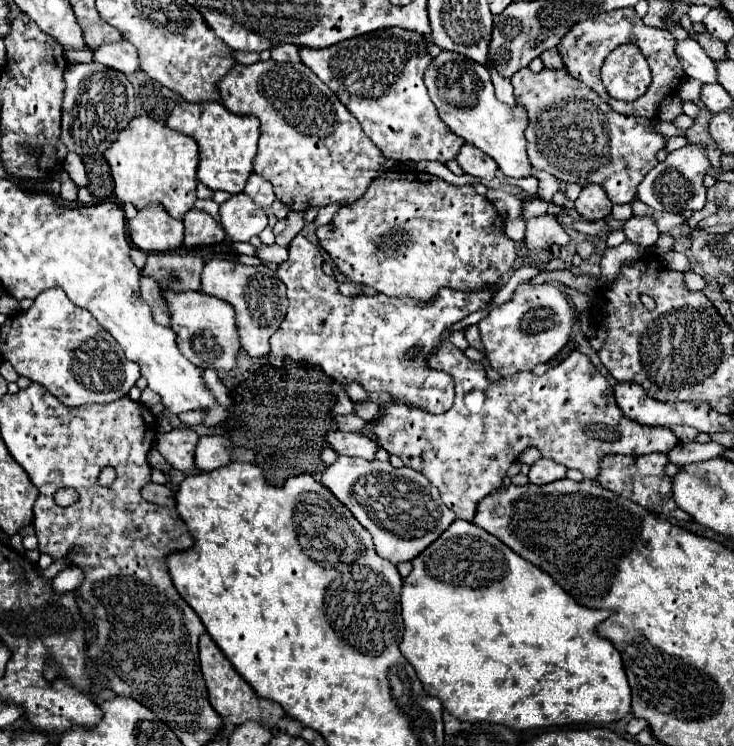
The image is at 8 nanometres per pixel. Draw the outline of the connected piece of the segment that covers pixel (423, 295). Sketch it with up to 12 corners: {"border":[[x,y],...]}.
{"border":[[389,170],[317,228],[351,282],[429,304],[515,242],[471,184]]}

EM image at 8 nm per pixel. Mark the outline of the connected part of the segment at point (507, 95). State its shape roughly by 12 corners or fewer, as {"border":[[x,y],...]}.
{"border":[[491,70],[497,98],[515,104],[513,86],[507,78],[501,78],[497,70]]}

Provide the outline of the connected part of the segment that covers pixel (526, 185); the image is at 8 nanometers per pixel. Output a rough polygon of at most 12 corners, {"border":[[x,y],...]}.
{"border":[[499,176],[501,180],[521,186],[531,196],[537,196],[539,184],[533,176],[523,180],[509,180],[505,176]]}

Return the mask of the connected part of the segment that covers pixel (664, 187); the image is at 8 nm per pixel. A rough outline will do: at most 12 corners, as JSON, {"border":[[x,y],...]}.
{"border":[[689,142],[645,176],[653,210],[701,210],[707,146]]}

